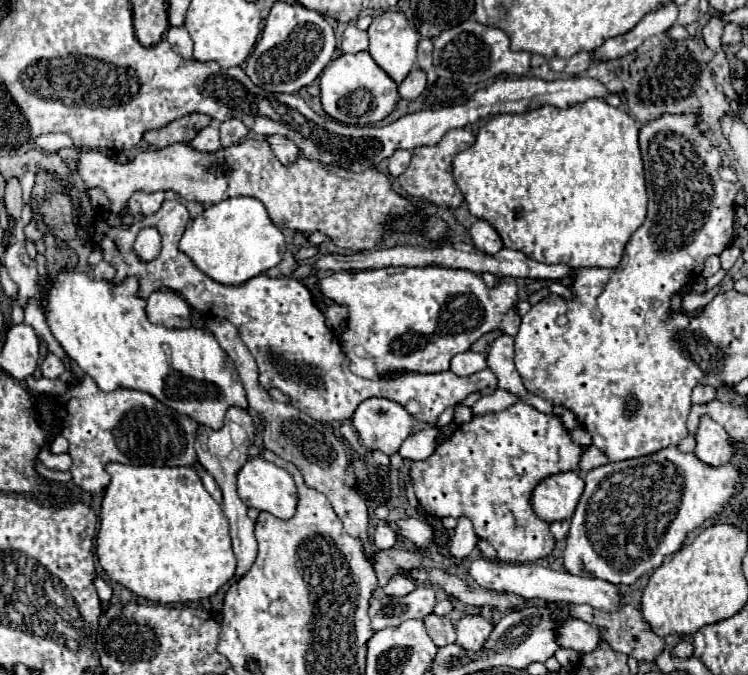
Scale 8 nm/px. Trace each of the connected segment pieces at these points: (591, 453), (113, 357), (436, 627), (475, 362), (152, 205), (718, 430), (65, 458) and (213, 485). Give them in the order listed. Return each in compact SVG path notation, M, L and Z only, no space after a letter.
M591 446L583 456L581 456L581 460L579 460L579 474L583 474L583 472L589 472L591 468L597 468L597 466L603 466L603 464L607 464L609 460L607 460L607 456L599 450L599 448L595 448L595 446Z
M31 201L24 203L20 220L14 227L16 242L5 248L3 262L11 280L19 286L17 302L25 306L29 296L47 300L47 324L63 346L67 356L95 380L103 392L117 388L141 390L155 396L167 408L195 420L207 428L223 428L229 408L249 408L243 382L221 350L213 334L197 328L177 330L151 324L145 314L145 300L135 298L137 280L129 278L121 286L105 280L95 282L83 272L63 270L53 280L51 292L45 296L45 280L39 282L37 264L27 256L24 228L32 222Z
M429 614L425 616L425 628L431 636L431 640L437 644L437 646L447 646L451 642L455 642L455 628L451 626L451 622L447 618L439 618L435 614Z
M463 352L463 354L457 354L453 360L451 360L451 372L455 372L457 376L471 376L479 370L487 368L487 362L485 362L485 356L483 354L477 354L477 352Z
M135 192L127 206L129 206L129 212L131 214L143 214L143 216L149 216L149 214L155 214L161 204L165 200L165 192L151 192L151 194L145 194L145 192Z
M703 416L701 424L695 434L697 446L695 446L695 456L703 460L705 464L711 466L721 466L731 460L731 446L729 446L729 436L727 432L713 422L711 418Z
M43 448L41 454L39 454L39 458L41 458L41 462L43 462L47 468L51 468L51 470L69 470L69 468L71 468L71 458L69 458L69 454L51 456L49 450Z
M205 474L203 476L203 486L205 486L205 490L221 504L223 502L223 496L221 496L221 488L217 486L217 482L215 482L215 478L211 476L211 474Z

